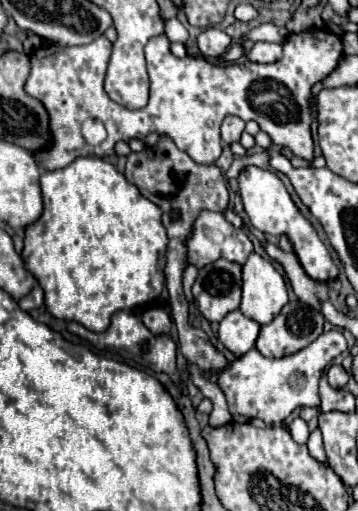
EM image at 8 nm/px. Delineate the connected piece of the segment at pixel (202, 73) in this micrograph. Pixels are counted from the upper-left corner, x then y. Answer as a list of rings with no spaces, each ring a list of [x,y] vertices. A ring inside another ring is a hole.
[[[328,28],[290,34],[282,60],[274,64],[244,60],[230,66],[214,66],[202,58],[176,58],[170,52],[168,38],[156,36],[146,44],[150,100],[140,110],[128,110],[116,104],[104,90],[104,76],[110,60],[110,42],[106,36],[72,48],[62,48],[58,44],[36,48],[30,54],[32,72],[26,82],[26,92],[46,106],[54,142],[50,150],[38,152],[34,158],[44,168],[58,170],[82,154],[98,158],[108,156],[114,152],[118,140],[144,140],[150,132],[158,132],[168,134],[176,146],[198,164],[212,164],[220,156],[220,124],[224,116],[234,114],[258,122],[272,144],[290,148],[296,156],[312,160],[314,140],[310,128],[318,114],[316,104],[312,104],[312,88],[338,66],[342,56],[342,40],[338,34],[330,34]],[[88,118],[104,122],[108,130],[108,138],[92,148],[92,152],[84,150],[86,142],[80,132],[82,122]]]

